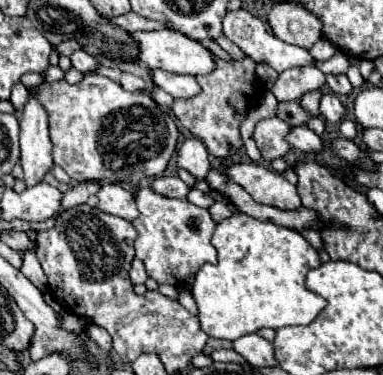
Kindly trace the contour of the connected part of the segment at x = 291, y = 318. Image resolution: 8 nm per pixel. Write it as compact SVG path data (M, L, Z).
M235 213L217 223L213 245L219 263L203 265L193 281L201 329L209 337L233 341L263 327L309 325L325 309L327 301L305 287L307 271L321 265L319 253L299 231Z

